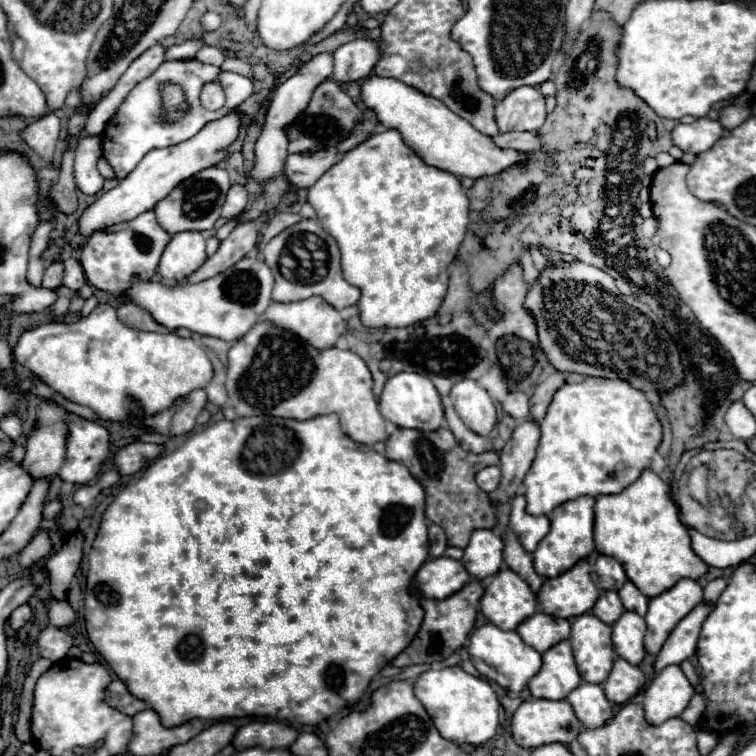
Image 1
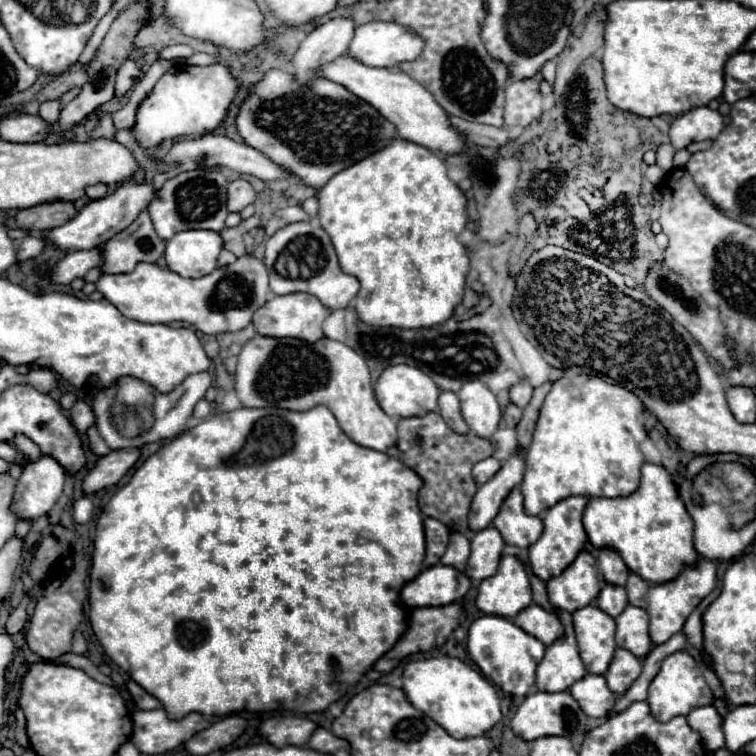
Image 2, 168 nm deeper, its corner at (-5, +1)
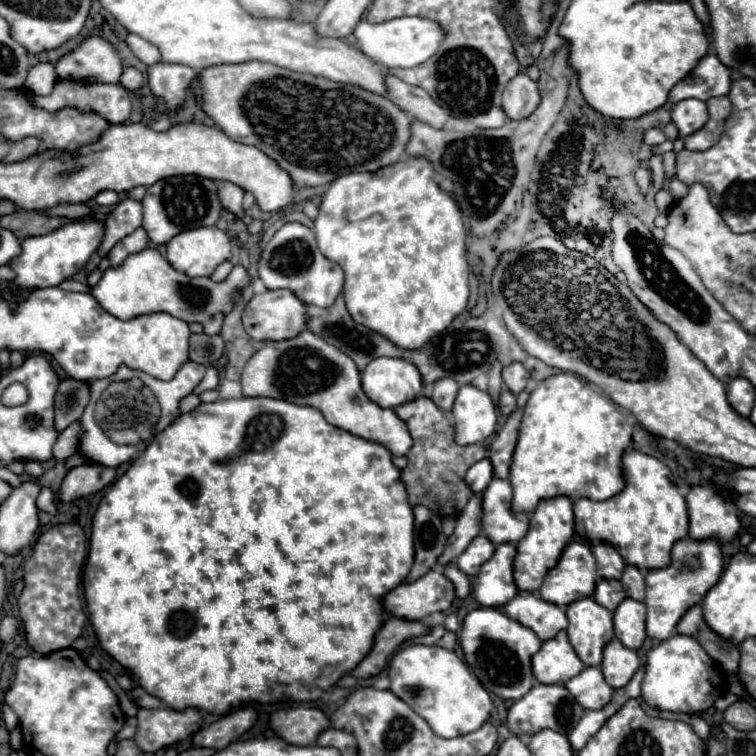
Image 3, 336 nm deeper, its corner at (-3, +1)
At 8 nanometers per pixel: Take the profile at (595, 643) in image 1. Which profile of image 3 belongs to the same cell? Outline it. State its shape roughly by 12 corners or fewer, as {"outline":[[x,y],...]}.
{"outline":[[593,598],[567,606],[567,634],[585,666],[601,666],[613,614]]}

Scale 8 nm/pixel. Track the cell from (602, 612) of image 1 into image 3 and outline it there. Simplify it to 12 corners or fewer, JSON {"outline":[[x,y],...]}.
{"outline":[[599,580],[593,598],[613,612],[627,598],[619,580]]}

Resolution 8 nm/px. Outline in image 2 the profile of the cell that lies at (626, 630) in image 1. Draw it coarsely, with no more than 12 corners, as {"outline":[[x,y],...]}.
{"outline":[[627,606],[617,618],[615,642],[637,658],[649,654],[649,618]]}

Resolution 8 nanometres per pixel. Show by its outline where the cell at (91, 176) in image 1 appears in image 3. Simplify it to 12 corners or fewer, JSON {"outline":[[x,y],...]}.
{"outline":[[111,190],[99,192],[93,200],[101,206],[119,202],[119,194]]}

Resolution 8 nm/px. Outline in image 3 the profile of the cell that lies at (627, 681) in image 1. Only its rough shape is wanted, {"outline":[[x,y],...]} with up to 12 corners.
{"outline":[[619,640],[603,652],[601,672],[609,686],[623,688],[641,666]]}

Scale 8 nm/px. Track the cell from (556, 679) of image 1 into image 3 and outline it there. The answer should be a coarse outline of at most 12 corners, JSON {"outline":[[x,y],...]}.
{"outline":[[565,630],[533,656],[539,682],[565,684],[583,668]]}

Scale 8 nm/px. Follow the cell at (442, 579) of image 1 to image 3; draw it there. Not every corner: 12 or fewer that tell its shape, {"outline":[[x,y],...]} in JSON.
{"outline":[[437,570],[393,588],[389,614],[423,620],[455,600],[453,582]]}

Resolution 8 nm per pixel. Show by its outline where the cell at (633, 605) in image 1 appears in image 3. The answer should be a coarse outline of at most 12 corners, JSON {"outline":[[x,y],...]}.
{"outline":[[625,566],[621,584],[629,598],[645,598],[645,576]]}

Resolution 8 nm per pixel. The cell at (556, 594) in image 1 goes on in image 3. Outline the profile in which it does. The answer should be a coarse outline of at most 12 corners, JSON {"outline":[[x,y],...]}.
{"outline":[[571,542],[539,592],[569,606],[597,580],[591,548]]}

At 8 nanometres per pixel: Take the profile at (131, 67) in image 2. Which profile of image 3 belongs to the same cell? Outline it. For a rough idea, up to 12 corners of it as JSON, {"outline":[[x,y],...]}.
{"outline":[[91,36],[63,56],[61,80],[117,84],[123,64]]}

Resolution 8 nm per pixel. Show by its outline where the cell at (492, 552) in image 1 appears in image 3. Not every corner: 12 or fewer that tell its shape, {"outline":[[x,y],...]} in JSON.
{"outline":[[485,534],[473,538],[457,566],[475,576],[493,556],[493,542]]}

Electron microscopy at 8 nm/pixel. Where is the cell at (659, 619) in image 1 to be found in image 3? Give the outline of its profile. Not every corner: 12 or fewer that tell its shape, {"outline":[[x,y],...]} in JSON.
{"outline":[[679,540],[649,570],[647,636],[663,642],[717,584],[717,540]]}

